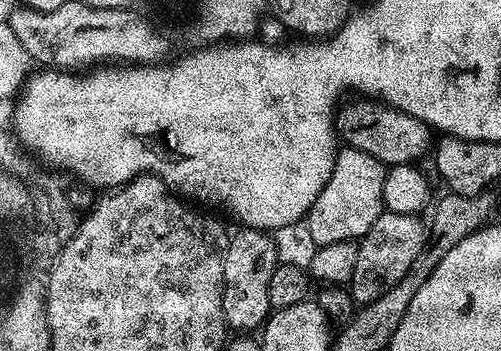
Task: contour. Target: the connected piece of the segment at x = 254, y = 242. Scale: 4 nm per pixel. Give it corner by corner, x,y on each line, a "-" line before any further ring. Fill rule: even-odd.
242,227
241,232
233,232
229,245
225,248
223,262
223,314
226,325
237,330
260,329
271,315
267,286
271,282
271,274
279,263
276,242
268,231
260,228

